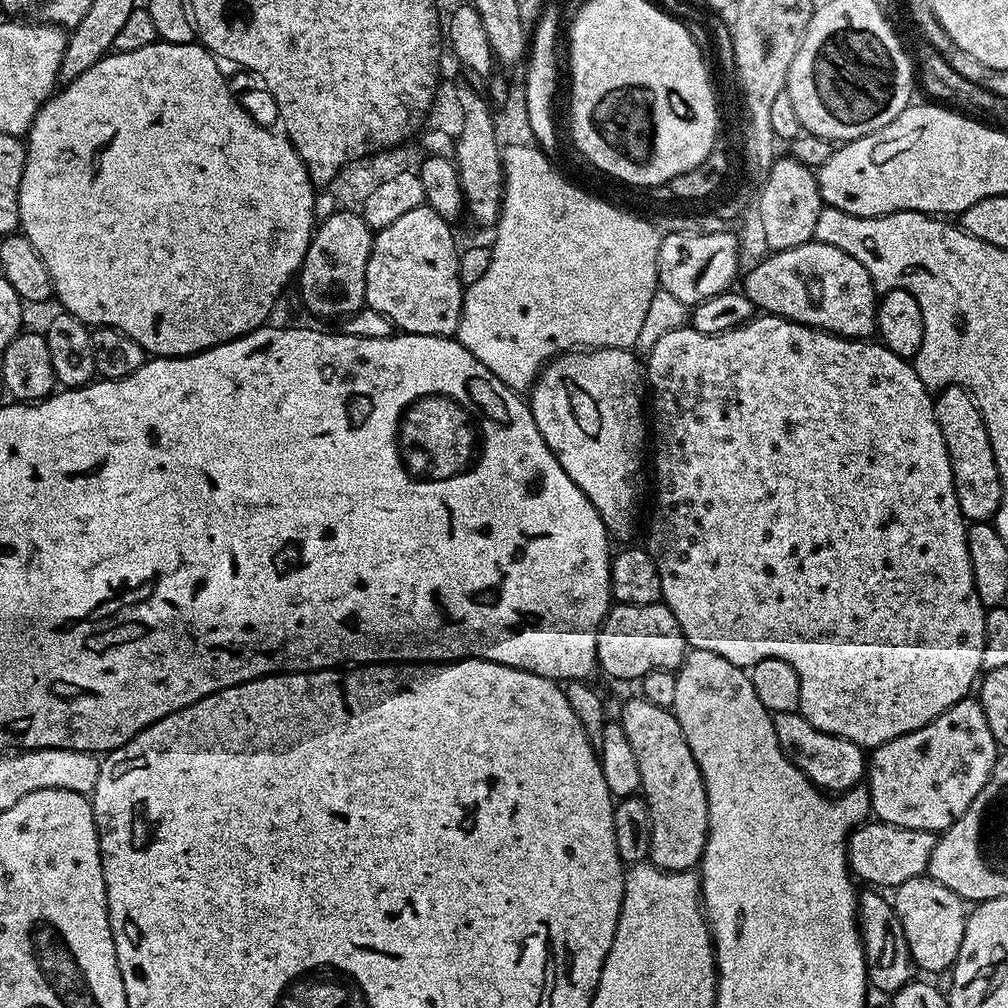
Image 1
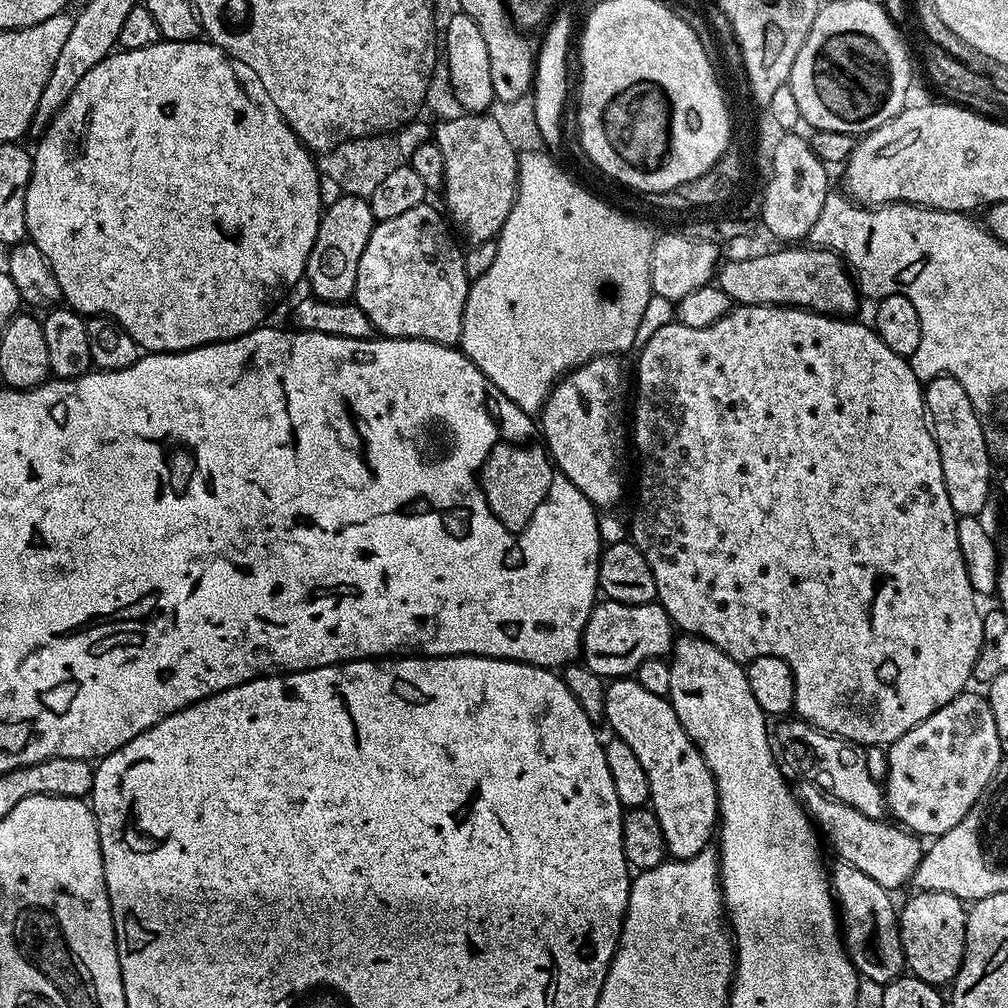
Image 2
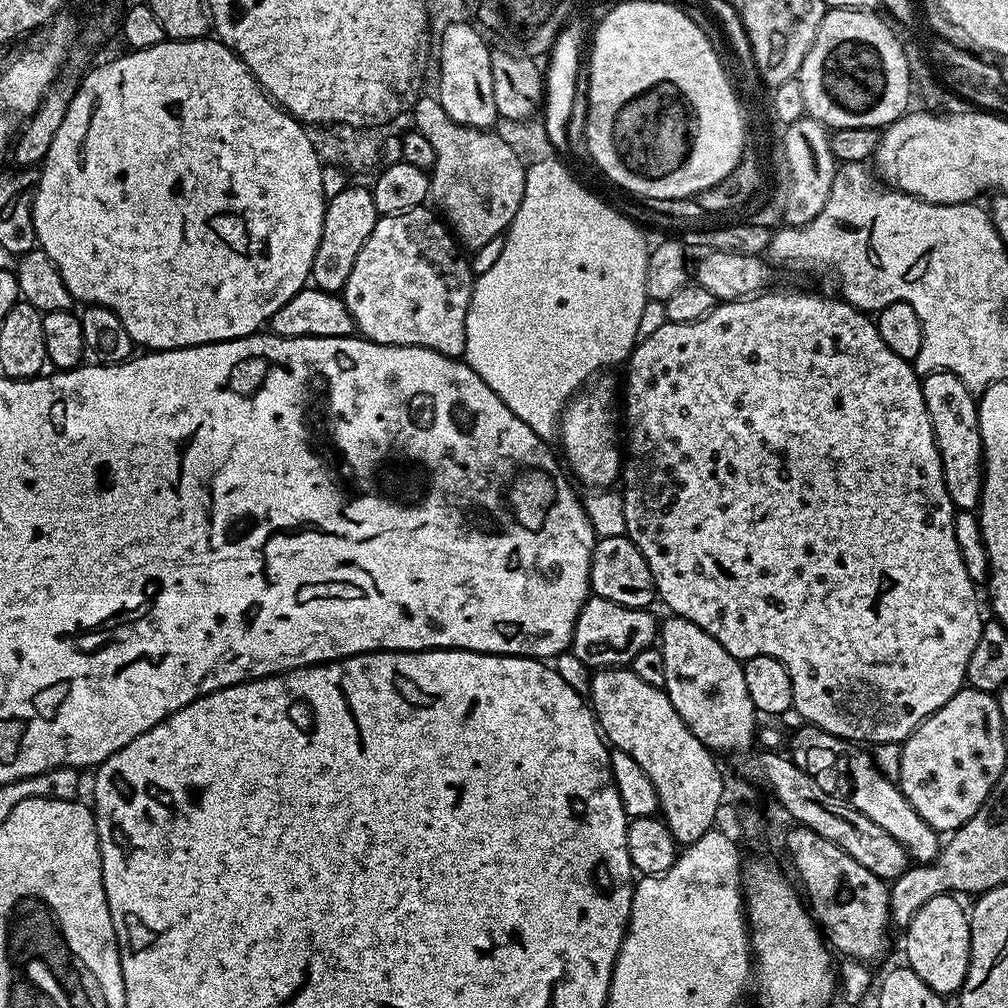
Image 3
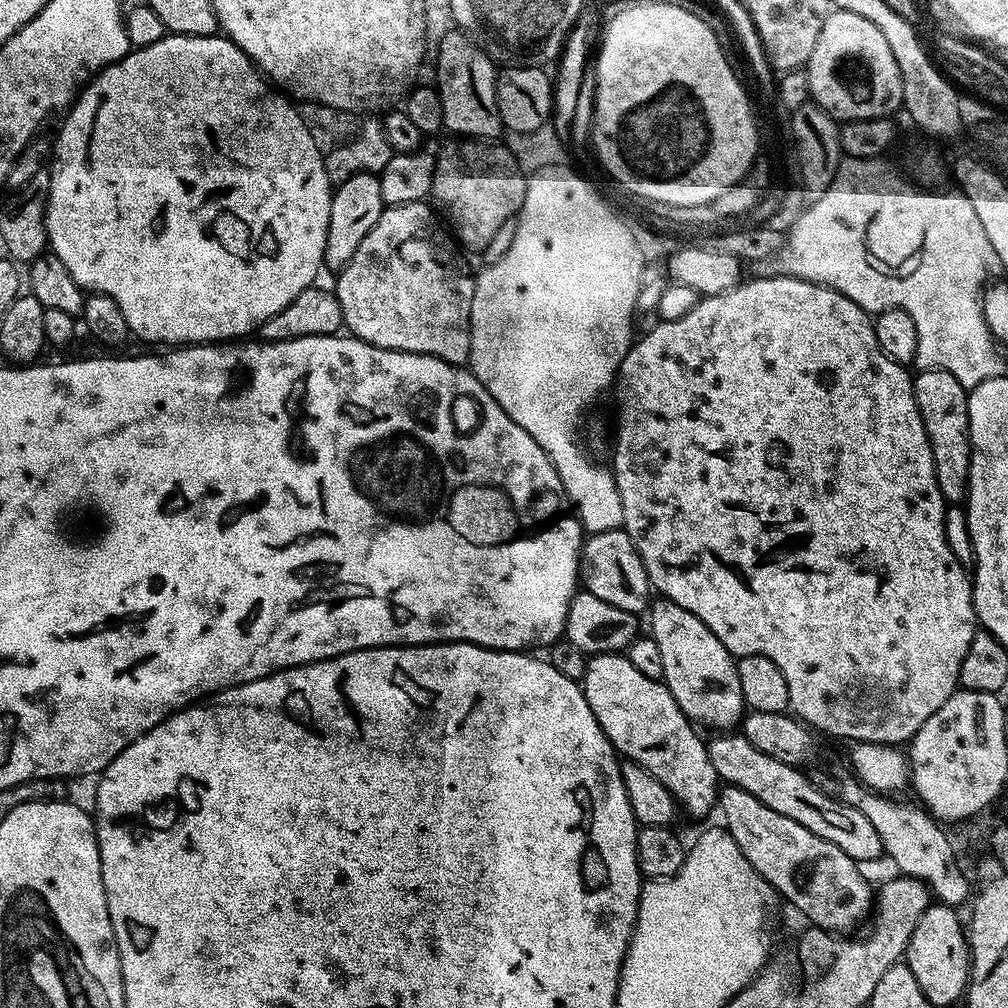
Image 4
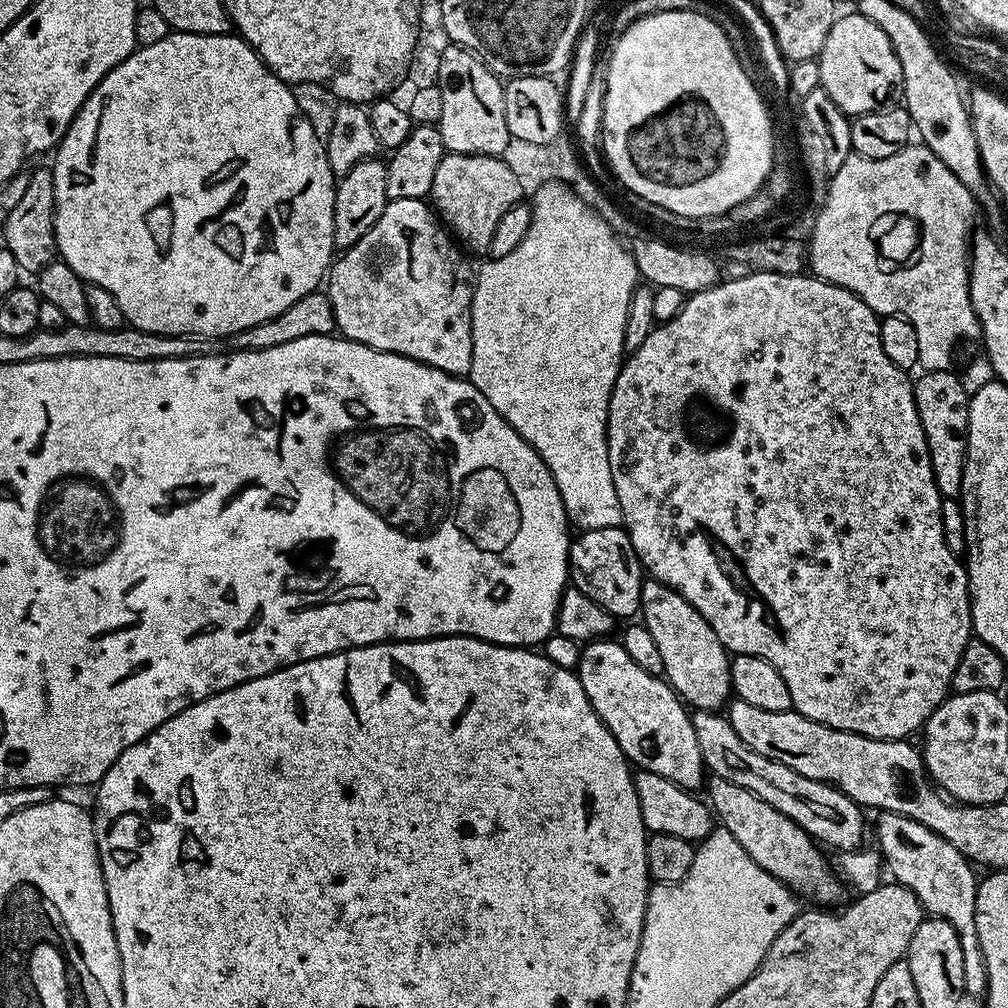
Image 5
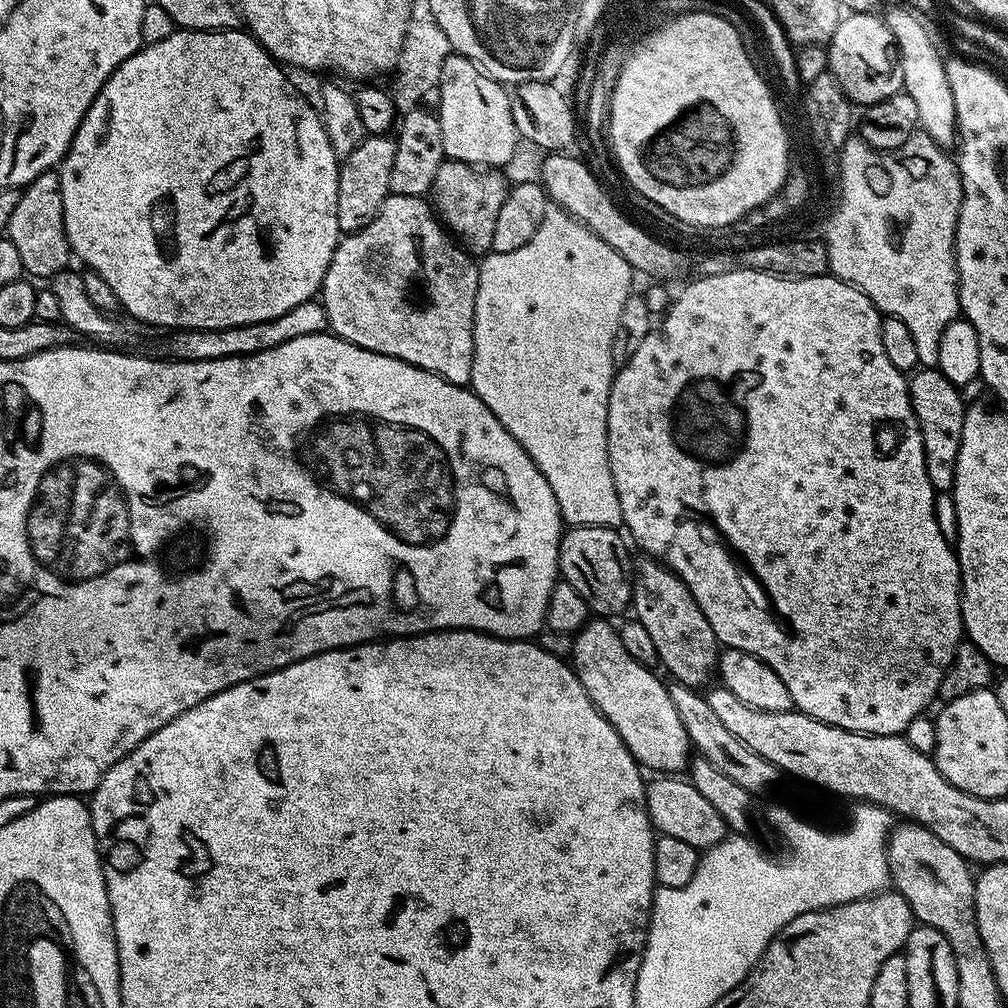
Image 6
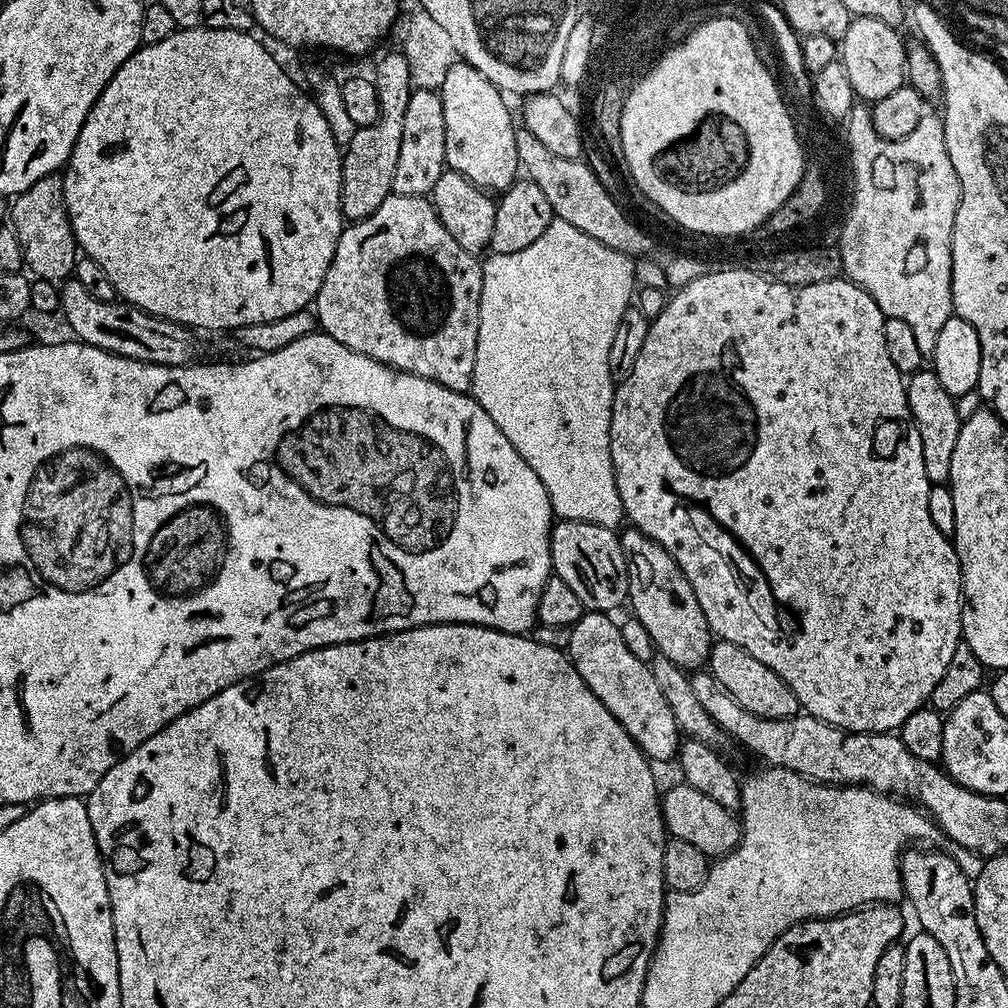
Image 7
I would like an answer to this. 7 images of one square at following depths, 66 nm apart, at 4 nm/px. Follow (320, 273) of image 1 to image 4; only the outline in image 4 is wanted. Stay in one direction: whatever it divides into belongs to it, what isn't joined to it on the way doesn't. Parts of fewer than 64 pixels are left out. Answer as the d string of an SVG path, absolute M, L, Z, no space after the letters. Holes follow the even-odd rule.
M361 170L352 175L348 181L342 182L332 193L330 202L330 222L326 230L326 246L324 247L324 261L322 268L325 273L332 272L330 276L321 275L318 286L327 292L333 291L336 286L336 276L354 258L354 250L362 246L362 238L374 230L378 218L384 213L386 205L380 189L380 177L368 170Z

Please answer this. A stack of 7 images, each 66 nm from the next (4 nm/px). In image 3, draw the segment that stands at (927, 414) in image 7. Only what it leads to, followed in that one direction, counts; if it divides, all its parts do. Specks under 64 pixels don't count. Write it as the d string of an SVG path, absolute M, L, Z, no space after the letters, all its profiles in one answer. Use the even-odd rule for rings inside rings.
M929 372L923 377L920 385L928 417L932 423L932 433L936 439L936 449L942 462L946 490L950 494L953 504L960 510L972 510L980 503L980 491L984 485L984 443L980 437L980 423L978 422L977 397L956 377L953 372Z

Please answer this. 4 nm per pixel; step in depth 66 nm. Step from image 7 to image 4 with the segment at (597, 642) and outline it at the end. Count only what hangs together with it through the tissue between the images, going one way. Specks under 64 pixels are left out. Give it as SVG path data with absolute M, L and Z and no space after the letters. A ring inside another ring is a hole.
M624 654L593 656L587 663L588 669L584 672L584 680L582 679L584 697L590 710L594 710L594 718L598 718L598 726L602 726L606 738L617 753L624 760L633 760L638 766L642 766L642 770L654 774L654 778L658 778L658 782L676 799L683 811L685 808L692 816L704 816L711 808L713 811L718 804L718 777L710 762L707 743L703 739L700 741L700 736L696 733L699 731L682 714L668 685L654 678L646 678L646 674L637 670Z

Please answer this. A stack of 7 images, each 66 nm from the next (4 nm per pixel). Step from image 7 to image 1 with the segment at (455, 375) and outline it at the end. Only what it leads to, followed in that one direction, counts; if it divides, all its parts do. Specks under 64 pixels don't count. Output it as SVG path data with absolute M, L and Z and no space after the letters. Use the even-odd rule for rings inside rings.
M421 206L402 214L398 222L379 229L372 241L372 253L366 262L367 307L378 310L392 323L393 329L409 336L447 336L457 335L460 326L460 311L464 309L465 285L460 283L458 262L461 249L456 248L452 237L453 225L442 219L433 208Z

